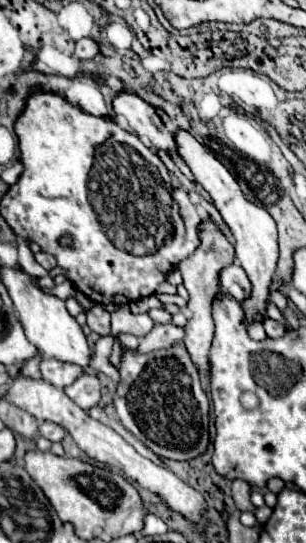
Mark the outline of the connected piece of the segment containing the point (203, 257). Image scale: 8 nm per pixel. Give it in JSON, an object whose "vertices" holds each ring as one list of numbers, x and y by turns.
{"vertices":[[205,221,199,225,199,239,201,245,195,249,193,255,189,255,187,259,181,261,179,271,183,275,183,285,189,291,189,299,187,301,187,309,191,313,187,313,189,321,185,325,187,335,183,339,191,359,195,359,195,365,199,367,199,373,209,371,209,359,207,353,211,349,211,339,213,339,213,319,211,319,211,299,217,295,219,291,219,271,225,265,231,265,235,261,235,247,229,243,229,239,223,235,223,231,215,225,215,221]]}

